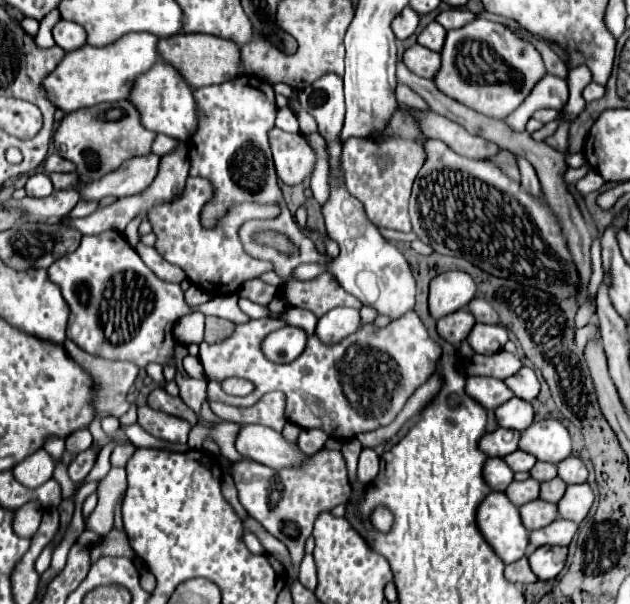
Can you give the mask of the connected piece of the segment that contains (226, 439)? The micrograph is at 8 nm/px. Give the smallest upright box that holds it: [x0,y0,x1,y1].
[215,423,243,462]

